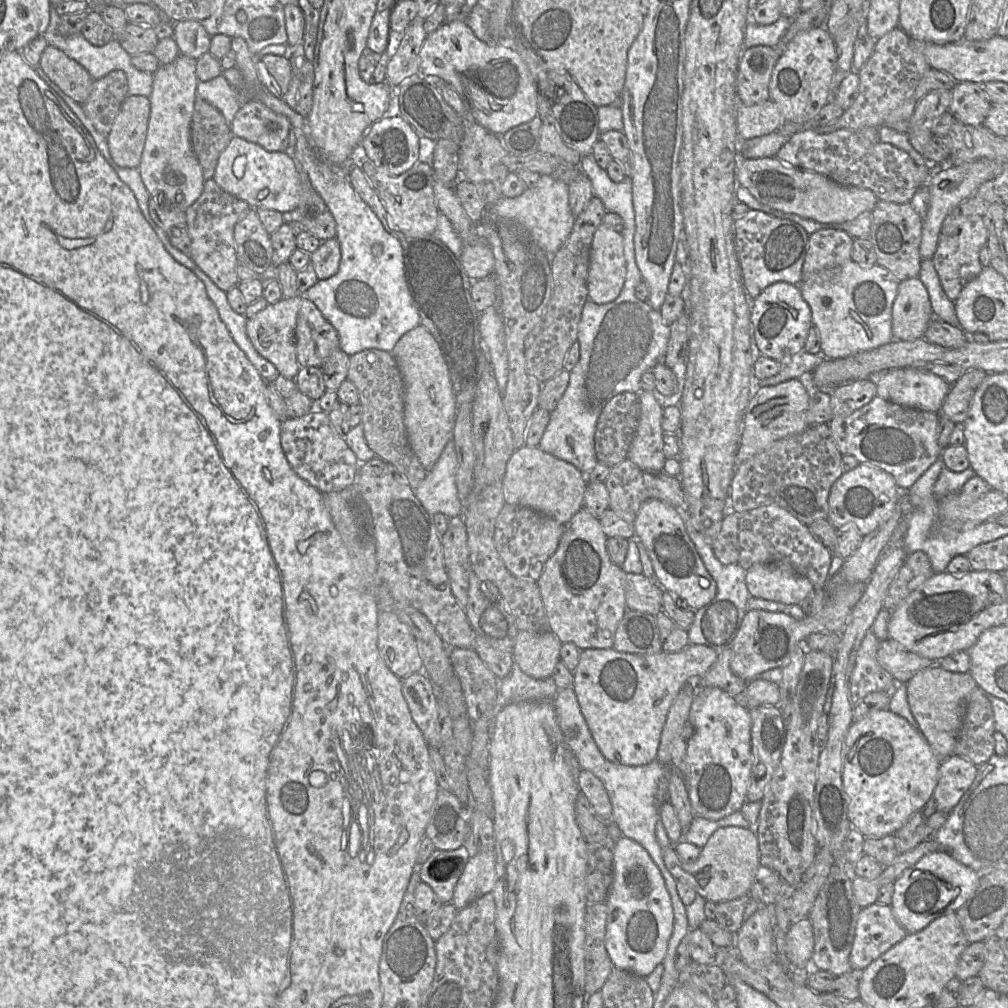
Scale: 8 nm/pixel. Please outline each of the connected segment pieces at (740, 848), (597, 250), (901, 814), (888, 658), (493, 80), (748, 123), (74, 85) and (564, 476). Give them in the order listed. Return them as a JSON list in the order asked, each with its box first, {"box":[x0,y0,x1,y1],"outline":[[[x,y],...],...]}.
[{"box":[661,826,760,903],"outline":[[[727,826],[717,829],[701,849],[698,859],[692,864],[683,862],[674,850],[673,845],[661,849],[664,864],[672,876],[676,880],[688,884],[698,895],[713,903],[734,900],[749,894],[756,871],[760,866],[758,839],[754,827]]]},{"box":[588,224,626,304],"outline":[[[601,224],[592,240],[588,270],[588,299],[596,304],[607,304],[620,294],[626,278],[623,237]]]},{"box":[842,709,941,838],"outline":[[[889,709],[876,711],[861,720],[856,720],[850,727],[842,750],[843,769],[842,779],[846,794],[849,797],[848,816],[853,829],[858,830],[866,838],[884,838],[885,836],[894,835],[900,830],[907,821],[933,799],[934,791],[939,780],[941,759],[933,751],[923,735],[914,728],[905,718],[891,712]]]},{"box":[877,638,935,683],"outline":[[[890,638],[880,641],[877,659],[897,683],[908,683],[917,672],[935,664]]]},{"box":[419,21,538,136],"outline":[[[465,21],[444,23],[428,34],[419,57],[420,74],[449,83],[465,102],[467,118],[497,136],[538,116],[534,81],[517,50],[479,40]]]},{"box":[736,99,784,140],"outline":[[[771,99],[754,105],[739,103],[736,126],[740,140],[747,140],[777,131],[784,122],[780,107]]]},{"box":[39,45,95,104],"outline":[[[47,45],[41,54],[39,67],[75,102],[83,104],[89,97],[95,80],[82,65],[62,50]]]},{"box":[502,445,586,525],"outline":[[[524,445],[514,451],[506,464],[502,492],[505,503],[529,507],[565,525],[583,507],[586,485],[586,475],[571,463],[539,447]]]}]

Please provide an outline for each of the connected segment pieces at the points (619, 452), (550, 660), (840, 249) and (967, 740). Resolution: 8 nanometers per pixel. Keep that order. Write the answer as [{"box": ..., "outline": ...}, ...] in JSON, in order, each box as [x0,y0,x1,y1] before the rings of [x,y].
[{"box":[594,392,638,468],"outline":[[[622,392],[609,400],[601,411],[594,435],[599,463],[612,468],[627,459],[638,420],[638,393]]]},{"box":[512,630,562,679],"outline":[[[550,630],[518,631],[512,657],[526,675],[546,679],[553,674],[560,661],[561,645],[562,642]]]},{"box":[802,228,854,279],"outline":[[[831,228],[810,234],[809,248],[802,267],[803,279],[852,260],[854,239],[843,230]]]},{"box":[954,688,995,766],"outline":[[[977,688],[969,697],[954,755],[981,766],[995,755],[995,732],[994,713],[988,695]]]}]

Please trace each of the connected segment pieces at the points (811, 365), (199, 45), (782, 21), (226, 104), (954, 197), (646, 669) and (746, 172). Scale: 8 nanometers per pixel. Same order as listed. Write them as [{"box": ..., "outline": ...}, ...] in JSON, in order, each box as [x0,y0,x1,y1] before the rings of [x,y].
[{"box":[755,350,826,388],"outline":[[[802,350],[792,356],[790,360],[779,362],[781,363],[781,369],[775,376],[761,381],[755,380],[755,388],[775,386],[791,379],[798,379],[805,373],[811,373],[824,359],[826,358],[822,352],[810,354]]]},{"box":[173,20,211,60],"outline":[[[198,20],[174,23],[173,38],[179,52],[195,60],[209,51],[211,37]]]},{"box":[744,16,793,49],"outline":[[[753,16],[749,17],[745,29],[744,49],[758,45],[776,46],[789,28],[793,18],[780,16],[777,21],[769,25],[760,25],[754,21]]]},{"box":[196,74,244,126],"outline":[[[222,74],[209,81],[199,81],[196,96],[217,108],[229,126],[244,102]]]},{"box":[920,159,1000,259],"outline":[[[979,159],[961,165],[942,165],[929,178],[930,204],[922,221],[920,256],[932,259],[938,246],[943,222],[948,214],[961,202],[975,194],[981,184],[1000,174],[1000,164],[990,159]]]},{"box":[572,643,717,766],"outline":[[[691,643],[673,653],[631,654],[618,652],[613,647],[582,650],[573,671],[572,687],[591,736],[604,758],[625,766],[642,766],[656,760],[661,732],[673,701],[684,685],[700,678],[712,667],[717,656],[713,648]]]},{"box":[736,156,878,223],"outline":[[[776,156],[740,158],[736,178],[761,204],[820,223],[844,223],[853,220],[864,212],[871,212],[878,202],[876,195],[867,188],[837,184],[823,174],[787,165]]]}]

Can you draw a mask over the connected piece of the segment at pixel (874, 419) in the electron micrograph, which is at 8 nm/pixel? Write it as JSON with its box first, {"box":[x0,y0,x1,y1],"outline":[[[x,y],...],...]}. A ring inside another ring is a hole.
{"box":[828,395,943,492],"outline":[[[876,395],[851,415],[833,417],[828,425],[842,455],[852,455],[860,464],[872,465],[887,472],[903,492],[941,458],[943,448],[937,441],[939,418],[938,413],[903,407]]]}

